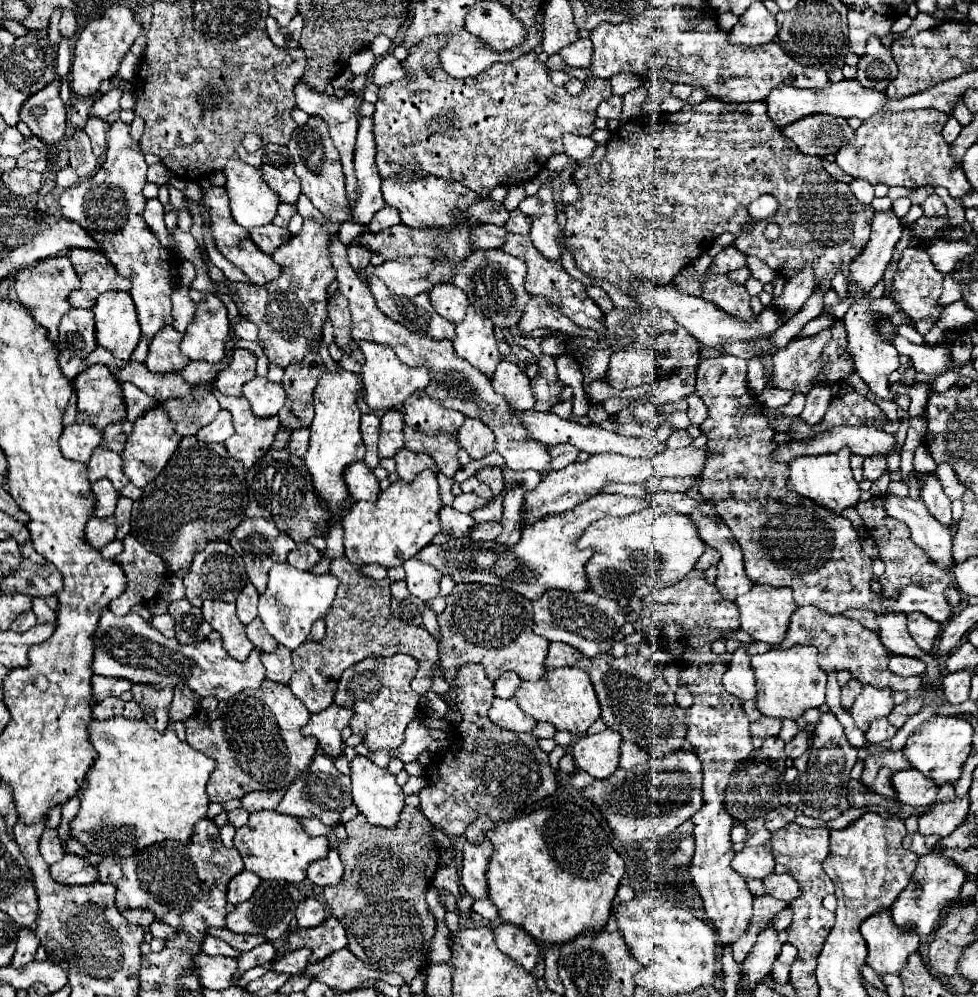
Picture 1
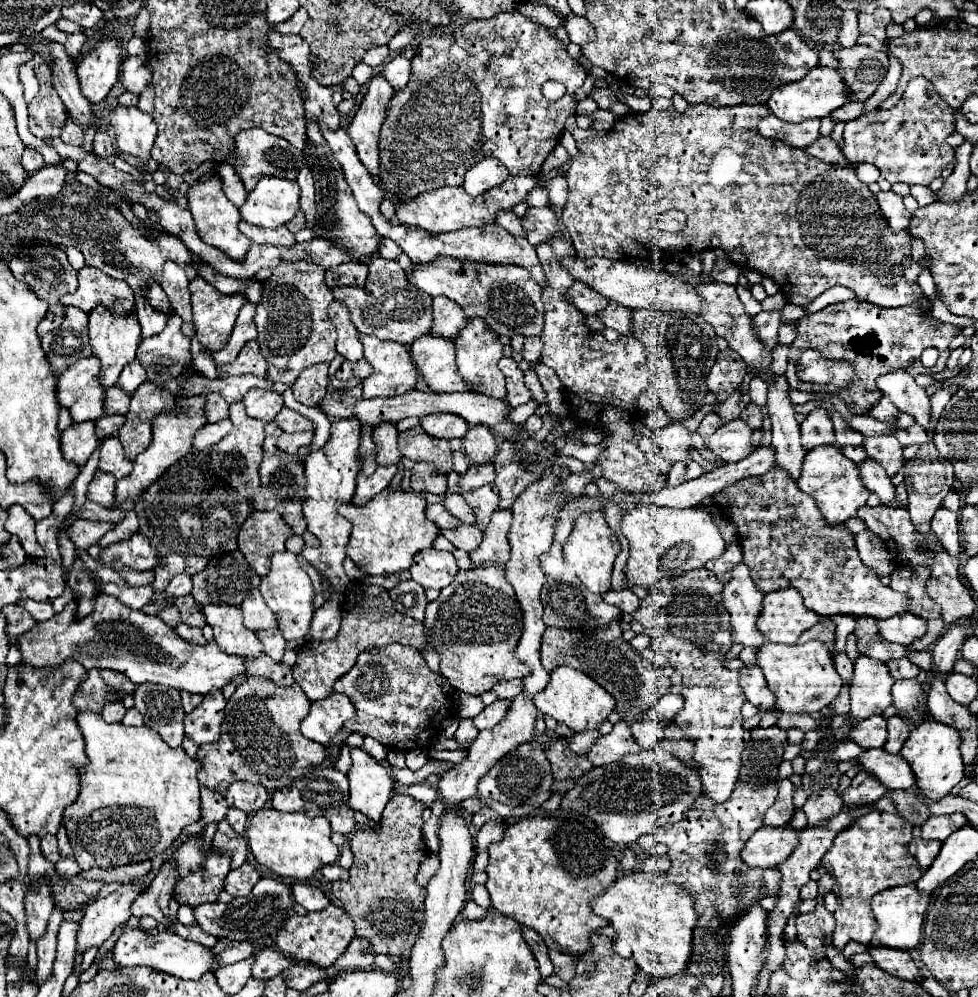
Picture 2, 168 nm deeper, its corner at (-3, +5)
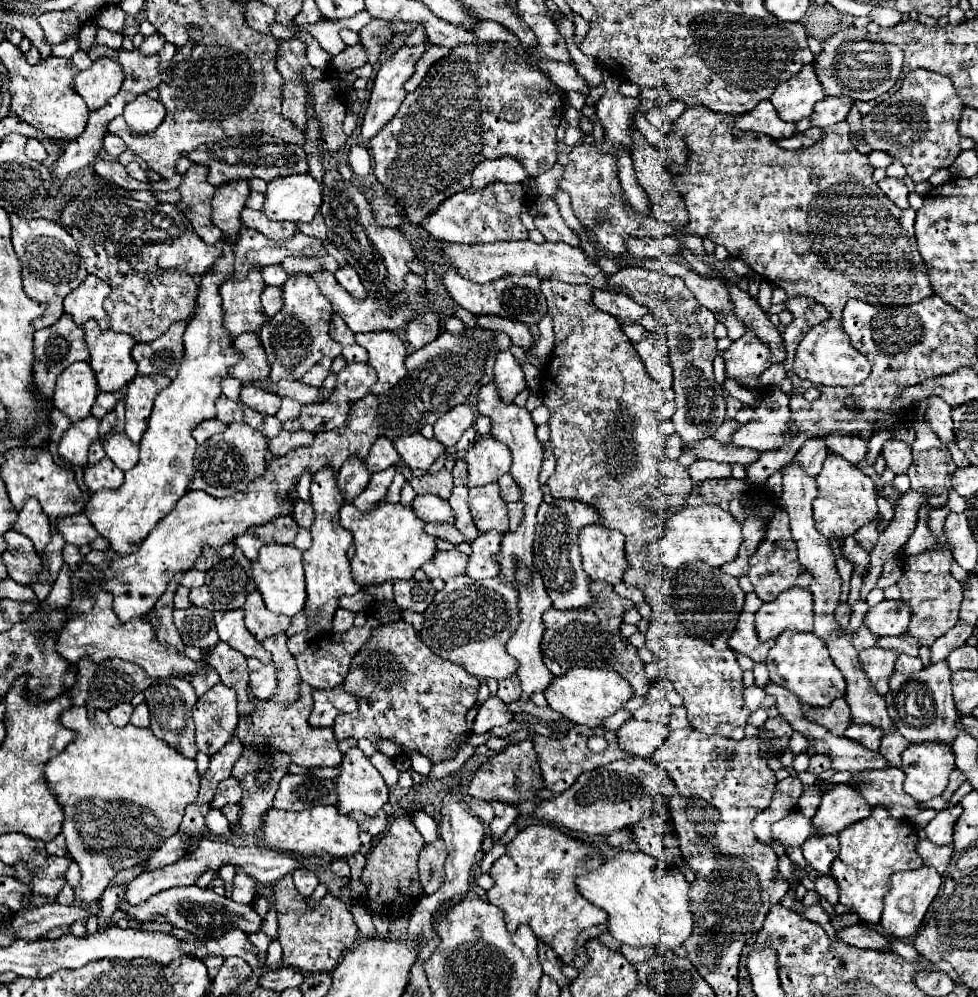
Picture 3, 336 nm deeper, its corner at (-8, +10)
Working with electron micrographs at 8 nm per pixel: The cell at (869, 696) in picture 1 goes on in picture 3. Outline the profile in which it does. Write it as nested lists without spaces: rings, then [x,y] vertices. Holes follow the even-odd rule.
[[[866,648],[860,652],[860,664],[864,674],[868,676],[870,684],[880,696],[886,696],[890,690],[890,676],[894,672],[896,652],[882,650],[882,648]]]

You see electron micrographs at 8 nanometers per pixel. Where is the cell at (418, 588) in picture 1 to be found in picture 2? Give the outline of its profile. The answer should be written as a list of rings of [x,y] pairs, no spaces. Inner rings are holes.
[[[431,547],[413,557],[409,571],[413,579],[425,589],[443,589],[445,585],[451,585],[451,581],[455,581],[459,567],[453,553],[437,551]]]

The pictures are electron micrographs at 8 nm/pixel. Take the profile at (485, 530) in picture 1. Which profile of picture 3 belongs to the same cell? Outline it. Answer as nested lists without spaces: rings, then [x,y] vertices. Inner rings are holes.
[[[426,524],[426,532],[432,534],[432,536],[438,536],[438,538],[444,538],[444,540],[448,540],[452,544],[468,542],[464,538],[464,534],[454,524]]]

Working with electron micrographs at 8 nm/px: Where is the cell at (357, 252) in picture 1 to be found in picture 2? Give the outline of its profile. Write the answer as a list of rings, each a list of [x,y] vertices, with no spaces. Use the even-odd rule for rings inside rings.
[[[343,263],[325,271],[325,281],[329,287],[363,287],[367,279],[365,263]]]

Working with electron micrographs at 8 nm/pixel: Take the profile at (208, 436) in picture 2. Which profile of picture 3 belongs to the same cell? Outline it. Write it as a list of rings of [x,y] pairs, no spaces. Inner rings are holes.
[[[218,418],[204,420],[202,424],[198,424],[198,426],[194,428],[194,438],[196,438],[196,442],[198,442],[198,444],[204,444],[204,440],[208,440],[210,436],[220,434],[220,432],[224,432],[224,430],[226,430],[226,424],[224,424],[224,422],[220,422]]]

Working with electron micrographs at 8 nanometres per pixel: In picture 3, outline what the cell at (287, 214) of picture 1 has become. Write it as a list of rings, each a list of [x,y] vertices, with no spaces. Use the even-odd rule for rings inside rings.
[[[320,214],[314,216],[312,222],[300,222],[298,230],[306,236],[314,236],[314,238],[326,238],[326,224],[324,218]]]

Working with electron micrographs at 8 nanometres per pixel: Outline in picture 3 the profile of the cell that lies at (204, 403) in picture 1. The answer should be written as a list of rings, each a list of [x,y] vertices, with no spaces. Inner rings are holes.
[[[220,394],[220,398],[216,400],[216,410],[218,410],[218,416],[216,418],[222,420],[222,422],[226,422],[226,424],[240,422],[244,418],[242,410],[232,400],[228,400],[224,394]]]

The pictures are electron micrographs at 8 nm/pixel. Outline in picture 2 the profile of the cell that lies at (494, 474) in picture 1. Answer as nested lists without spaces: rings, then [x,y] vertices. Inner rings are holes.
[[[469,465],[467,473],[461,475],[459,493],[467,493],[471,489],[477,489],[477,487],[493,483],[493,481],[495,481],[495,469],[493,469],[493,465],[483,465],[483,467]]]

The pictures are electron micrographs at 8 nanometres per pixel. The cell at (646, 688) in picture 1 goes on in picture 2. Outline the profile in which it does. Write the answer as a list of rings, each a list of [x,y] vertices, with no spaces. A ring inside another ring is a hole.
[[[613,621],[603,629],[587,633],[579,629],[573,631],[547,627],[541,643],[541,663],[547,671],[553,671],[563,663],[583,671],[617,699],[615,711],[619,711],[623,719],[631,723],[635,719],[649,719],[649,705],[657,705],[657,701],[667,693],[671,681],[661,669],[655,669],[649,661],[639,657],[639,653],[633,647],[629,647],[629,643],[621,637],[619,623],[621,621]]]

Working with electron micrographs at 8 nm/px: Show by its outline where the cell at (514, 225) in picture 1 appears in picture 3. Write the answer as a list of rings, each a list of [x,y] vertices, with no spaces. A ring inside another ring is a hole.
[[[540,196],[536,200],[536,210],[538,210],[538,214],[534,218],[534,224],[544,234],[546,240],[564,242],[570,246],[580,246],[580,238],[576,236],[576,232],[572,228],[566,226],[564,218],[560,216],[558,204],[552,198]]]

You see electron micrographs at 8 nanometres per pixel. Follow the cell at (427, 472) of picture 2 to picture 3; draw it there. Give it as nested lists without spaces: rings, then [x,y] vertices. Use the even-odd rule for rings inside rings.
[[[442,468],[438,472],[432,472],[420,478],[412,478],[410,486],[416,490],[416,494],[436,494],[446,500],[452,492],[452,474],[450,470]]]

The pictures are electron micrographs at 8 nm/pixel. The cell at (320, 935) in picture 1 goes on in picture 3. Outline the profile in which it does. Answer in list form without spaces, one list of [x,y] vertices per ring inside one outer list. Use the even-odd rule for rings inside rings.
[[[284,876],[284,880],[274,884],[274,904],[278,912],[278,942],[282,944],[282,960],[286,966],[302,972],[332,972],[340,958],[354,948],[358,928],[348,906],[340,898],[326,894],[318,910],[308,910],[306,898],[298,894],[292,878]]]

